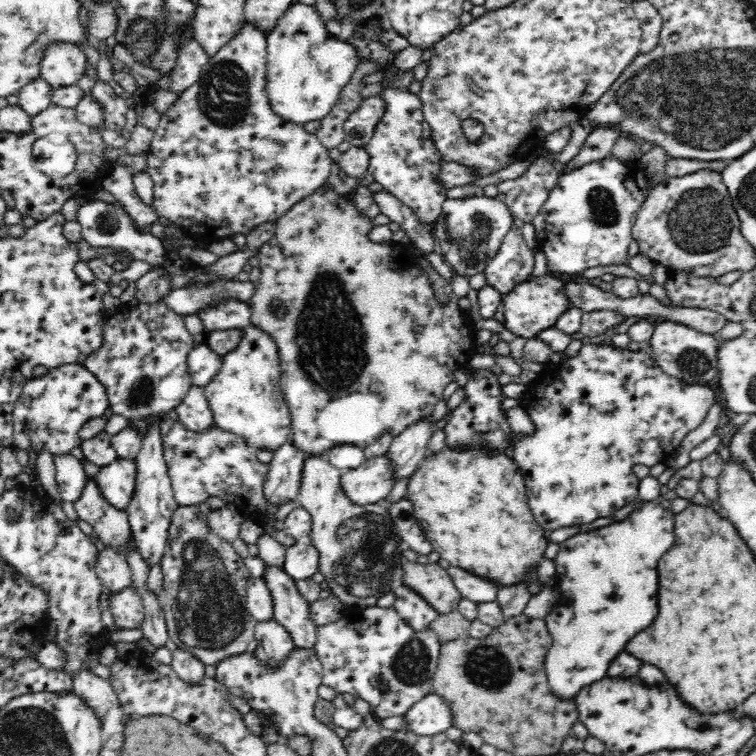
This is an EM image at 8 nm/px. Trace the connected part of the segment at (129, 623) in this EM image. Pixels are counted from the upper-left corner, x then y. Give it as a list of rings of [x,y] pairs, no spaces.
[[[134,588],[110,597],[110,610],[116,627],[123,630],[141,630],[145,618],[143,599]]]

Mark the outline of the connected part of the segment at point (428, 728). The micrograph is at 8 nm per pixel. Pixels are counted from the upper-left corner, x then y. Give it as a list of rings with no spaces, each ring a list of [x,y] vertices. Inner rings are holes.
[[[433,692],[426,697],[403,715],[405,730],[416,736],[434,736],[451,726],[452,717],[446,703]]]

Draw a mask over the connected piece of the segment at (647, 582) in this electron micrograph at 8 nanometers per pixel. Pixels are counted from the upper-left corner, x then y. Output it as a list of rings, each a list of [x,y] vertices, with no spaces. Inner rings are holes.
[[[658,496],[653,500],[640,500],[640,502],[637,502],[634,510],[621,521],[613,521],[609,525],[586,533],[576,533],[570,538],[567,538],[564,542],[559,543],[559,551],[553,561],[556,565],[554,579],[558,586],[558,591],[560,591],[560,598],[558,599],[558,602],[554,604],[554,608],[548,612],[548,616],[543,618],[543,621],[546,623],[548,633],[552,638],[552,645],[545,656],[546,675],[548,675],[548,683],[550,683],[550,687],[558,693],[558,697],[561,698],[561,701],[574,700],[574,696],[576,696],[585,686],[598,682],[598,680],[604,678],[608,674],[608,668],[610,668],[611,662],[622,651],[627,651],[627,645],[630,643],[630,640],[632,640],[636,634],[640,634],[642,630],[646,630],[646,628],[658,618],[658,600],[656,600],[656,598],[658,598],[658,588],[660,583],[659,560],[675,541],[674,524],[675,513],[670,507],[670,501],[664,499],[662,496]]]

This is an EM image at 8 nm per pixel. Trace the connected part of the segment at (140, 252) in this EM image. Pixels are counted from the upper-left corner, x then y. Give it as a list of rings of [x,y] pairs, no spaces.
[[[100,199],[88,200],[80,205],[76,212],[76,221],[81,227],[81,238],[86,240],[93,247],[110,246],[110,248],[123,248],[128,250],[136,260],[145,260],[150,264],[164,264],[166,249],[162,239],[156,238],[149,233],[139,233],[134,230],[132,219],[120,204],[113,205]]]

